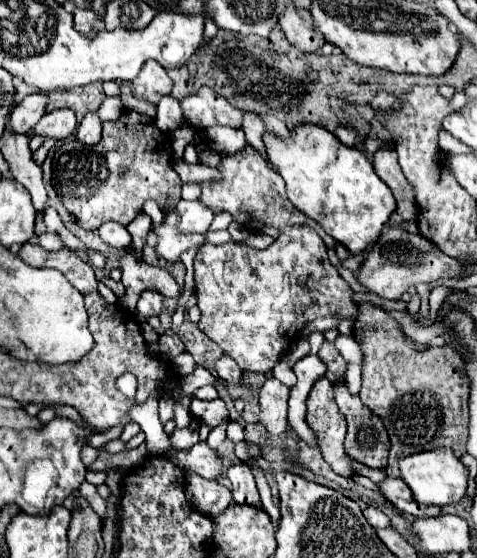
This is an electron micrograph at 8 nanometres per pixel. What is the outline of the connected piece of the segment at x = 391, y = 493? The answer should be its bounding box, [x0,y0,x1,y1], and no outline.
[378,478,440,518]

